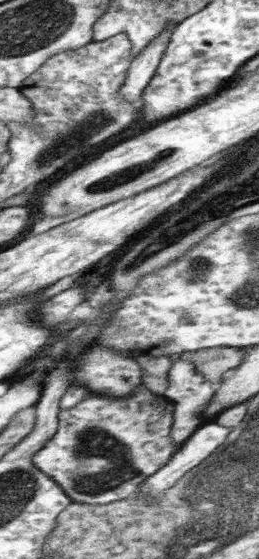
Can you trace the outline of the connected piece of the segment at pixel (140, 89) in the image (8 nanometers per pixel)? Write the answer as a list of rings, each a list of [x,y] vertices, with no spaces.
[[[170,24],[166,27],[164,32],[160,33],[159,39],[152,43],[151,47],[144,51],[143,55],[138,55],[132,63],[131,72],[128,73],[128,81],[122,89],[122,94],[137,102],[145,95],[147,87],[151,85],[152,79],[156,77],[158,69],[160,69],[160,63],[168,51],[172,43],[172,37],[178,24]]]

